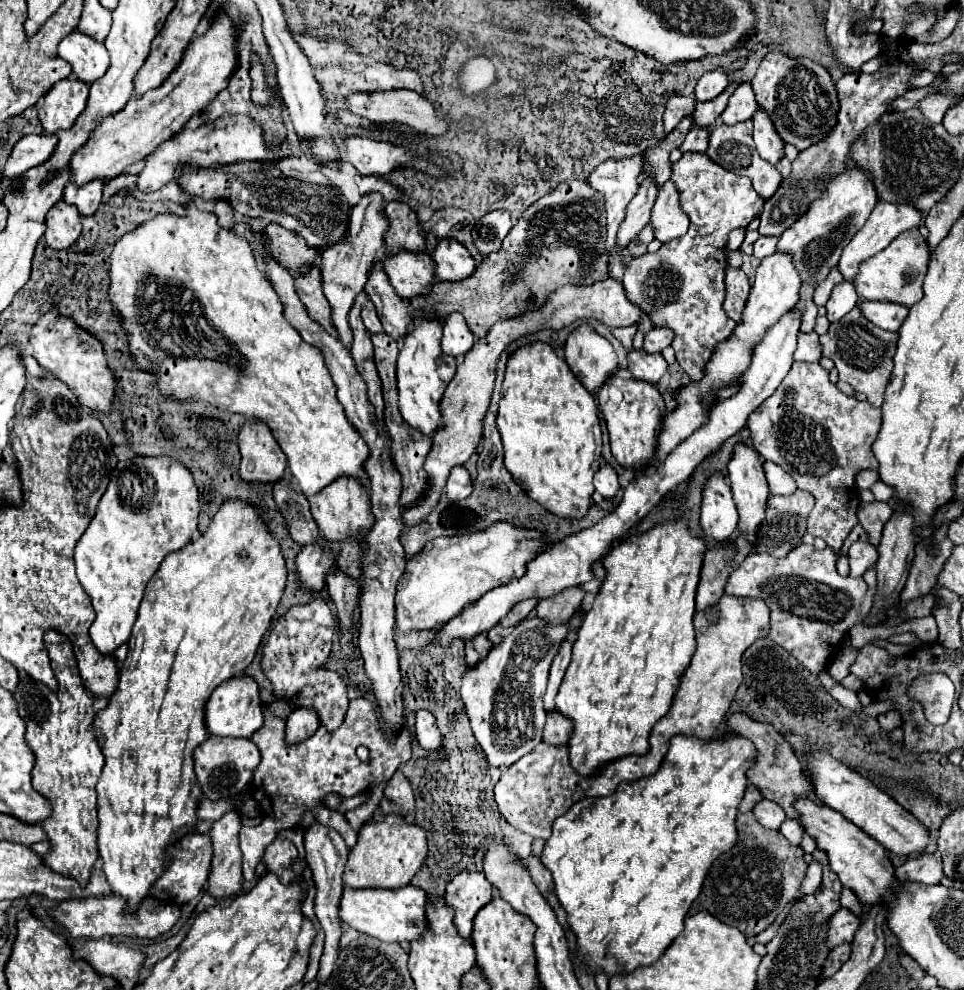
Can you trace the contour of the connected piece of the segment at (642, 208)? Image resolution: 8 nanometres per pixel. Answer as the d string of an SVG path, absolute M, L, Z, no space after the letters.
M642 173L642 183L636 193L636 197L628 205L628 213L624 223L618 231L618 245L626 247L630 239L634 239L642 227L650 221L650 207L654 205L654 199L658 195L658 185L654 183L654 177L650 173Z

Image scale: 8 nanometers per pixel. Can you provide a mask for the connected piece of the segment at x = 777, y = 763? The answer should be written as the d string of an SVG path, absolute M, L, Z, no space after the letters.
M734 713L728 723L726 729L730 731L738 731L740 735L744 735L746 739L750 739L756 745L758 757L756 757L756 765L748 771L748 779L750 783L758 785L762 789L762 795L770 801L776 801L784 807L788 819L798 819L798 811L794 809L794 803L802 797L808 797L814 793L812 781L800 761L800 757L796 755L796 751L792 749L792 745L768 723L760 723L760 721L752 721L748 719L748 715L742 713Z

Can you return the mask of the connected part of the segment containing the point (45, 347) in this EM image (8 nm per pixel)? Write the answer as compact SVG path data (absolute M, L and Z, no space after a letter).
M48 311L32 327L30 343L34 349L32 357L40 363L40 367L50 371L56 379L64 381L82 405L104 415L112 411L112 403L116 397L116 379L114 371L110 371L110 365L106 363L104 347L98 339L94 339L94 335L78 327L78 323L72 317L64 317L58 311Z

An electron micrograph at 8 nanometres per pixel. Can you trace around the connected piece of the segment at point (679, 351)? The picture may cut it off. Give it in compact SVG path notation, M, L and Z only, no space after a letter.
M684 153L684 157L672 165L672 181L680 191L682 209L690 217L690 229L680 239L664 243L656 253L646 253L642 257L636 257L628 265L622 283L628 299L638 307L642 307L642 311L654 321L656 327L670 327L676 333L672 343L676 359L682 365L682 369L690 375L690 379L698 381L704 375L704 365L708 363L714 347L722 339L728 339L736 327L736 323L722 309L726 295L724 271L728 267L726 261L728 235L730 231L746 227L754 217L758 217L764 199L754 191L750 179L726 171L712 159L706 159L706 153Z

